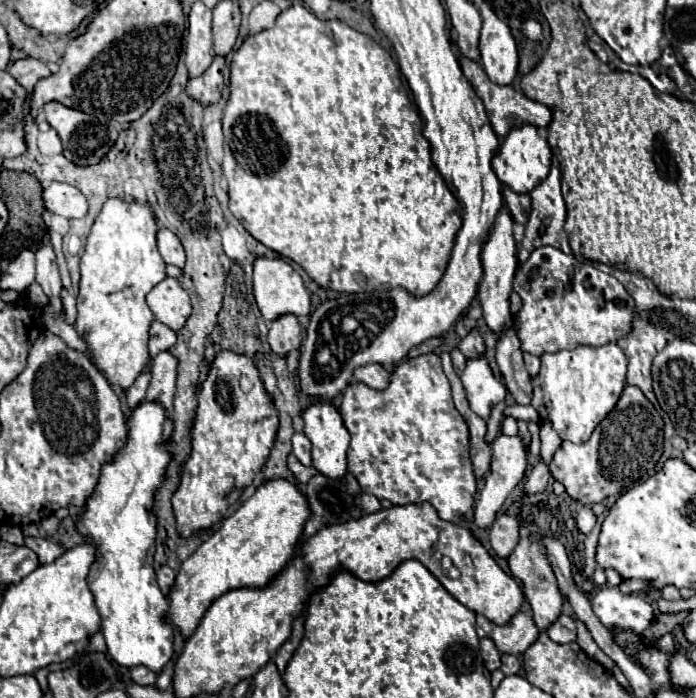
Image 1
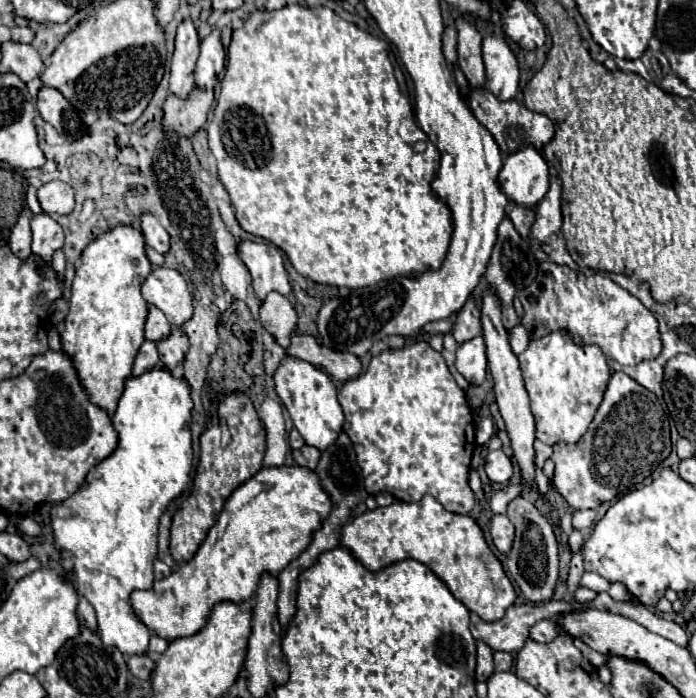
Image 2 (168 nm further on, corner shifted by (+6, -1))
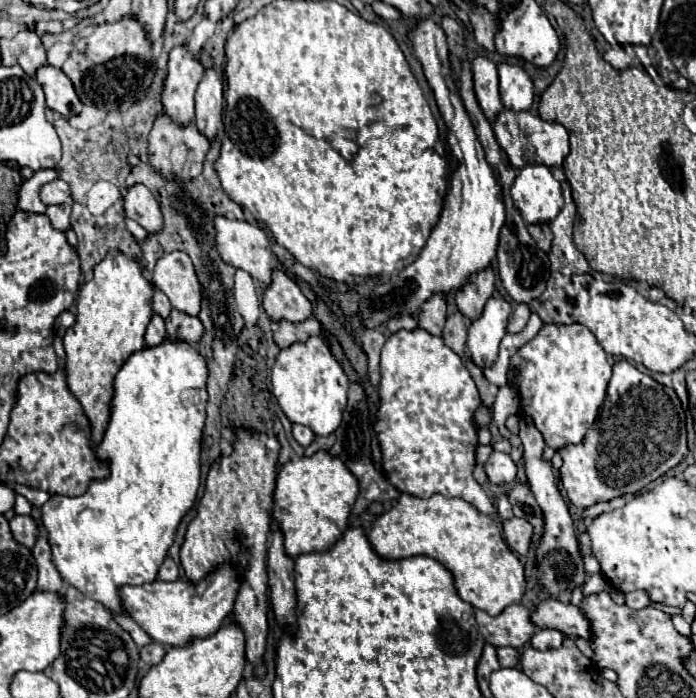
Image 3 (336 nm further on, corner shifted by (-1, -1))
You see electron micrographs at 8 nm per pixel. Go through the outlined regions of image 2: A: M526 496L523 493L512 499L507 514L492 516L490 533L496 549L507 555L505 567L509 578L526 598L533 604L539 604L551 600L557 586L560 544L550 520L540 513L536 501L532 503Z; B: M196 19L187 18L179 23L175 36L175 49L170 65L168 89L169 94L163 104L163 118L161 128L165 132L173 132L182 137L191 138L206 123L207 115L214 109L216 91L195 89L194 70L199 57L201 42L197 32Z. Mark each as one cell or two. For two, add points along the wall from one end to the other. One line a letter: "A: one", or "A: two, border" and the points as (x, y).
A: two, border (507, 514), (506, 516), (514, 528), (514, 538), (508, 554)
B: two, border (194, 87), (184, 98), (180, 98), (173, 93), (169, 94)

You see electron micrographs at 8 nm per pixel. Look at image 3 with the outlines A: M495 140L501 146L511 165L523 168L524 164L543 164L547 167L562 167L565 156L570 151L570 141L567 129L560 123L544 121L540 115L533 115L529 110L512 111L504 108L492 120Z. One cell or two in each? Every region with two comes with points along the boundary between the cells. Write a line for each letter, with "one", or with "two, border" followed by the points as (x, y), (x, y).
A: one

